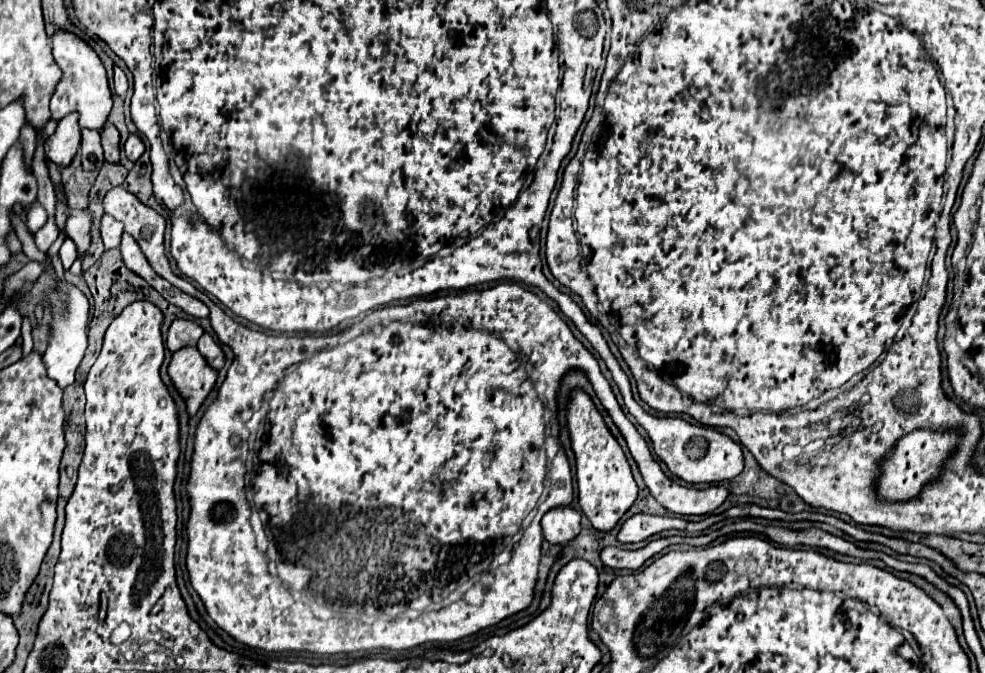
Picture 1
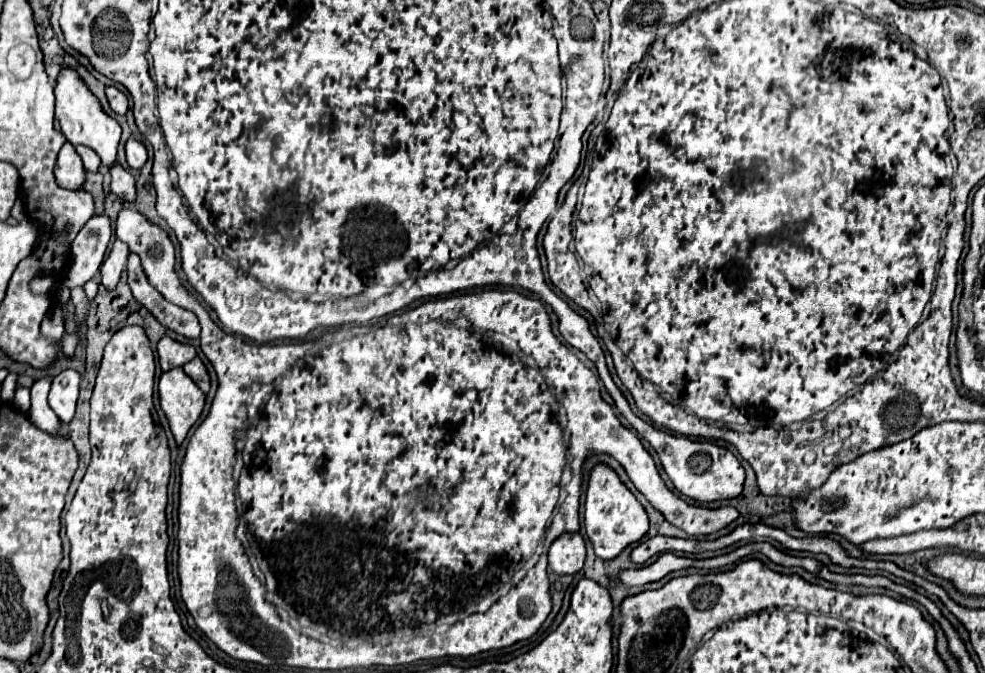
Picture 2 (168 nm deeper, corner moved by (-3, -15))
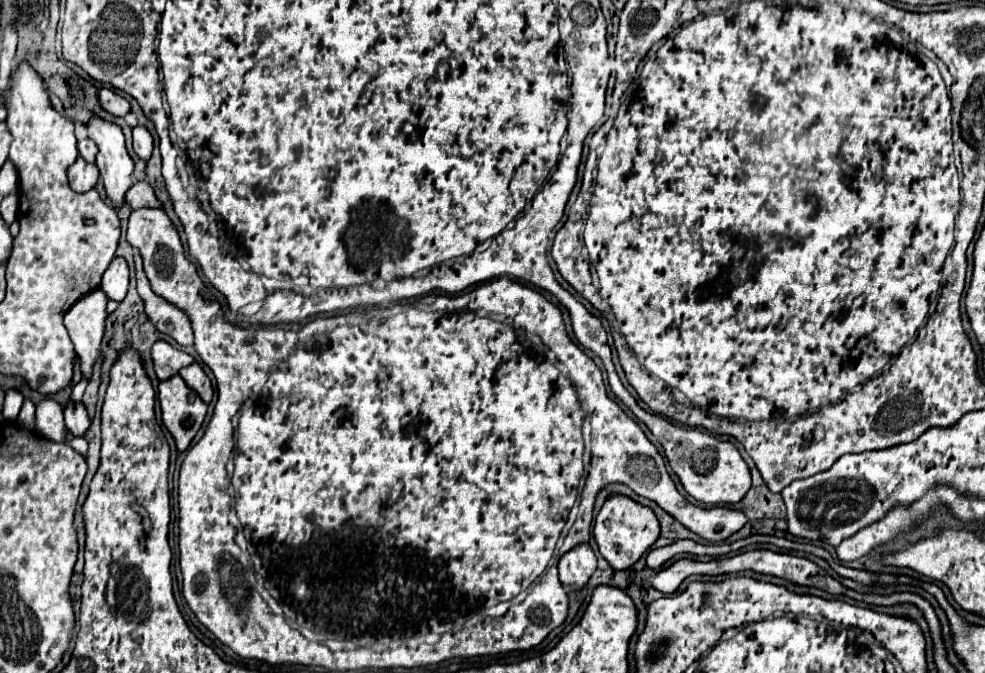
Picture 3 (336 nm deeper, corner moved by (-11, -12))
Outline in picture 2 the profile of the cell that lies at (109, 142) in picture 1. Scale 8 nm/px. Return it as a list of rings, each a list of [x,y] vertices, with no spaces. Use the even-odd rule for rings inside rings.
[[[119,163],[113,165],[113,167],[109,169],[109,173],[111,173],[111,177],[113,177],[113,181],[111,181],[111,191],[113,191],[117,197],[121,197],[123,201],[133,203],[135,197],[137,197],[133,175],[131,175],[129,171],[125,171]]]

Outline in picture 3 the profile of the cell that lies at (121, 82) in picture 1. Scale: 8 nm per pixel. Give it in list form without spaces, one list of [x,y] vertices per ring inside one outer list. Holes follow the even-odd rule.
[[[101,88],[99,102],[107,112],[111,112],[115,116],[125,116],[129,112],[129,102],[111,88]]]

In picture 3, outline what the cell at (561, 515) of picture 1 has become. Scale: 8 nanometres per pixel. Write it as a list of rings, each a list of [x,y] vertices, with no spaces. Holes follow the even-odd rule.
[[[577,544],[559,560],[559,578],[565,586],[579,590],[597,568],[597,558],[589,544]]]

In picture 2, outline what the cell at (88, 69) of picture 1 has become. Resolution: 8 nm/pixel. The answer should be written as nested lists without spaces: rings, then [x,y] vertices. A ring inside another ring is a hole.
[[[63,69],[59,73],[57,85],[55,85],[55,97],[57,97],[57,105],[55,105],[55,117],[61,123],[61,133],[67,137],[69,143],[73,145],[87,145],[91,147],[99,159],[103,167],[113,167],[117,161],[117,145],[119,145],[119,137],[121,137],[121,127],[115,119],[111,119],[99,105],[97,97],[87,89],[87,85],[79,79],[79,75],[73,69]]]

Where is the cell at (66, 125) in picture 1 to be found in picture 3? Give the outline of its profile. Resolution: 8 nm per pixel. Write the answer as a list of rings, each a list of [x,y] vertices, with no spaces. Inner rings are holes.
[[[79,156],[77,162],[69,168],[69,186],[71,186],[75,192],[87,192],[87,190],[95,188],[97,180],[99,180],[97,166],[81,160],[81,156]]]

